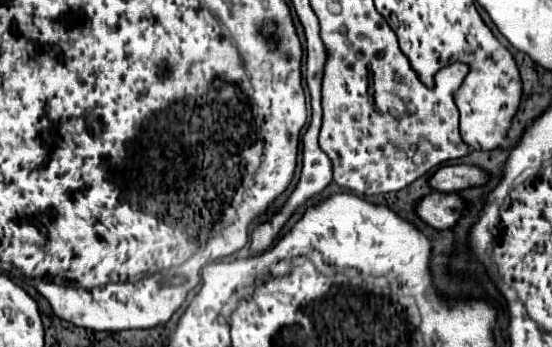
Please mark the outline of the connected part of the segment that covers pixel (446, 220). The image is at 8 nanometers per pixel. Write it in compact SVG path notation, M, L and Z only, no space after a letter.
M431 193L417 201L415 213L417 217L433 229L449 229L457 223L463 211L463 199L457 195Z

